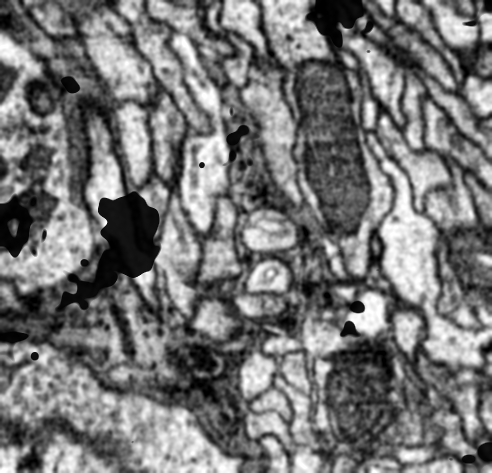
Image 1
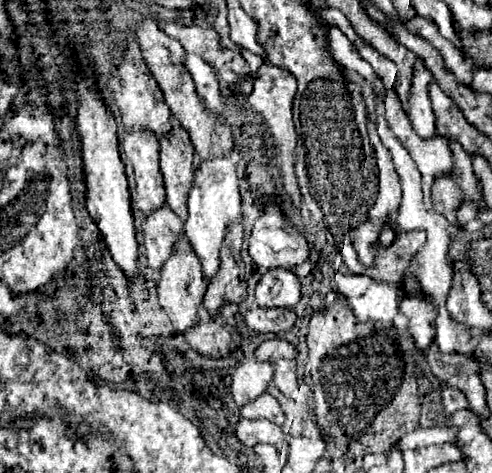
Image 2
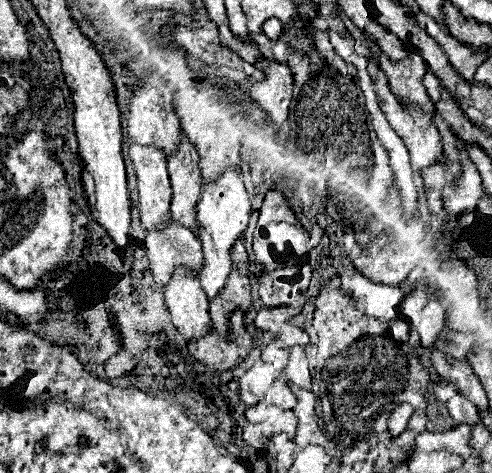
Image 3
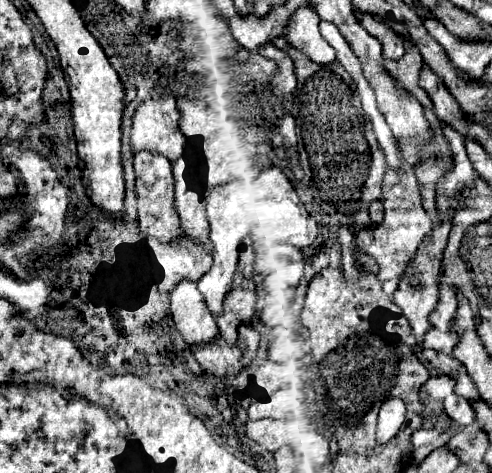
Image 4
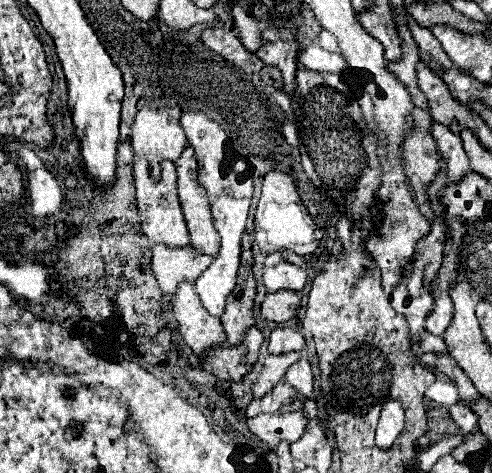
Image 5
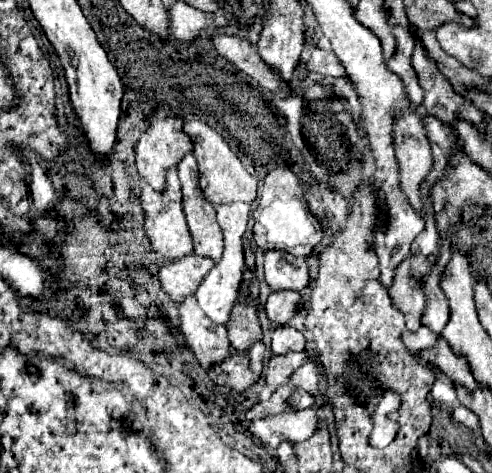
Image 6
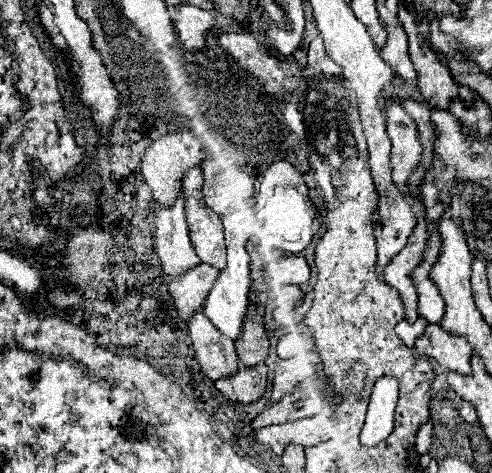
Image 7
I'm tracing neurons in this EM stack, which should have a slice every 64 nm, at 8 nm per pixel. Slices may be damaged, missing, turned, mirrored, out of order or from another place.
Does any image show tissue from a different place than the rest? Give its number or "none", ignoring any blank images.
none

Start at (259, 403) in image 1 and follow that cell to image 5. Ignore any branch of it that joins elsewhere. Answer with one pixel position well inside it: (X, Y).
(285, 399)

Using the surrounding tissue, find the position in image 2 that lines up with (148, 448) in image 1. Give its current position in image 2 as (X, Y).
(137, 453)

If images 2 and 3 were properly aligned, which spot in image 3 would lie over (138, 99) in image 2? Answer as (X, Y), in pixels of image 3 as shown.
(142, 100)

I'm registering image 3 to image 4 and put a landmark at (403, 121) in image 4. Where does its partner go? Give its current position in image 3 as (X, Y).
(403, 117)

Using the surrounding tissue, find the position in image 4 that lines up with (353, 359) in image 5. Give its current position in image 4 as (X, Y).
(352, 352)

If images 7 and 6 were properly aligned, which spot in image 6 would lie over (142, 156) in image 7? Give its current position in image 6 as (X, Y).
(139, 151)

